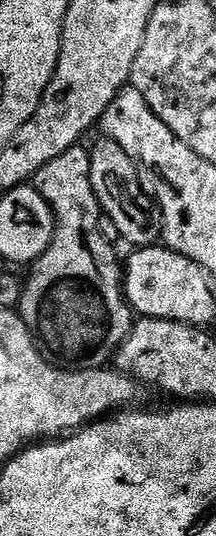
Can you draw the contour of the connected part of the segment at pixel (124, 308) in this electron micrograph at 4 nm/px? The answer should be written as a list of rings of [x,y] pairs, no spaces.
[[[78,145],[59,153],[55,161],[47,161],[31,181],[31,185],[53,209],[57,228],[51,245],[28,268],[29,280],[23,283],[19,314],[27,329],[37,340],[41,354],[51,363],[70,371],[96,371],[116,356],[117,351],[127,341],[135,322],[135,312],[125,298],[123,263],[117,260],[118,248],[100,233],[100,219],[103,214],[101,202],[97,200],[91,185],[91,157],[84,146]]]

